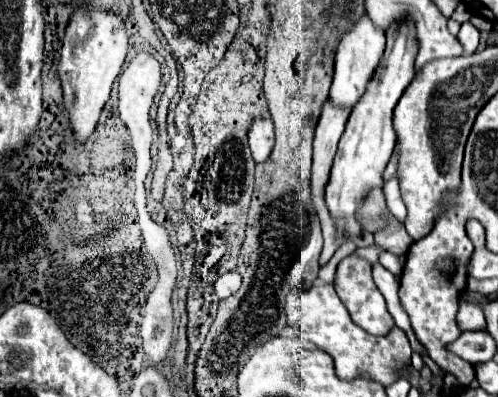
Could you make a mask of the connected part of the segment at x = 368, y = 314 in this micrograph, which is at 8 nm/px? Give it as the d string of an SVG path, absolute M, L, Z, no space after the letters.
M355 254L343 258L337 264L333 284L335 284L335 290L341 298L341 302L347 306L347 310L357 326L361 326L363 330L367 330L369 334L375 334L375 336L385 336L393 328L395 322L391 318L391 314L387 312L387 304L385 304L383 294L379 292L379 288L375 286L373 278L371 278L371 264L367 260L361 260Z

